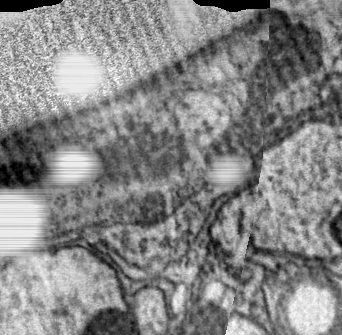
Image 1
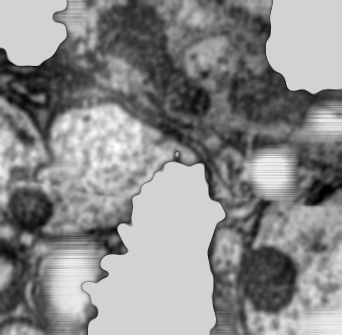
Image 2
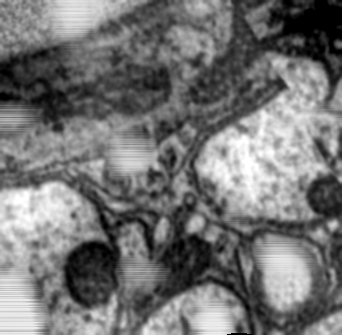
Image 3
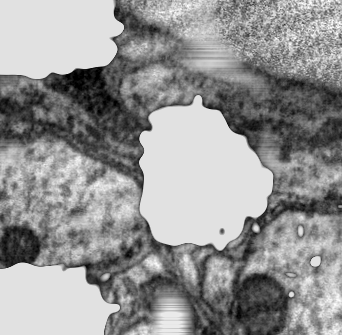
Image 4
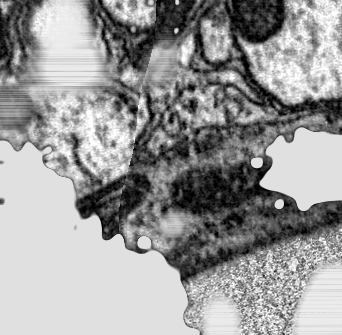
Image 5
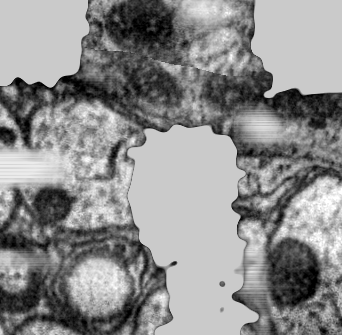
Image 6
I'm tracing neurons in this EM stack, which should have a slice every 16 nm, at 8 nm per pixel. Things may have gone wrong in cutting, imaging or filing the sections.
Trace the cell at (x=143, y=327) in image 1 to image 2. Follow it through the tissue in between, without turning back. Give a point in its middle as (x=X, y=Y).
(x=226, y=257)

